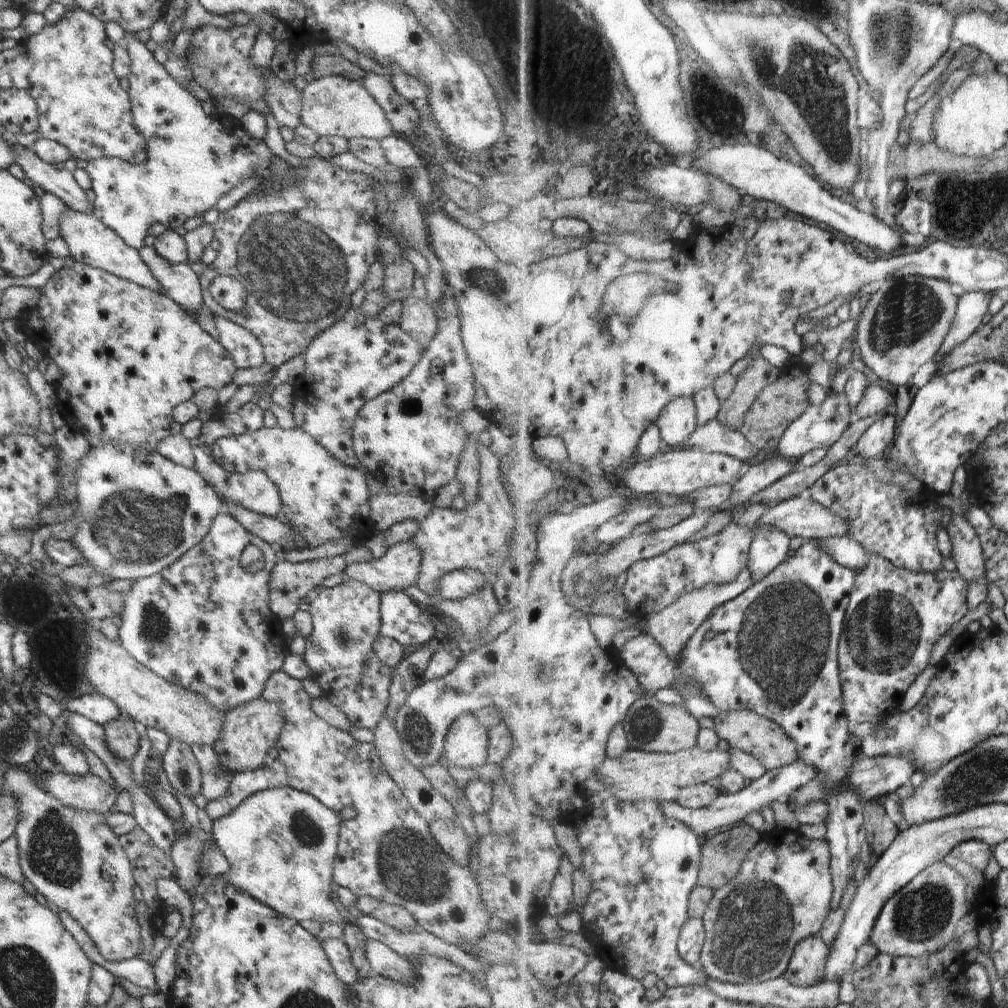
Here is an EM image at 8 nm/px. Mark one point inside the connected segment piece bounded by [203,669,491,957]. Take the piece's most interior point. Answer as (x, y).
(385, 851)

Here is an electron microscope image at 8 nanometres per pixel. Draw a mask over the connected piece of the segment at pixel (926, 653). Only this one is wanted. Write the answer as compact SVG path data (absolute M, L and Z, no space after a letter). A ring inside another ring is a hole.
M868 552L867 567L857 572L858 583L850 596L847 626L839 650L846 712L851 724L872 723L878 717L900 714L908 691L927 670L936 644L970 612L969 582L958 568L955 571L940 569L938 572L917 573L900 568L878 553Z

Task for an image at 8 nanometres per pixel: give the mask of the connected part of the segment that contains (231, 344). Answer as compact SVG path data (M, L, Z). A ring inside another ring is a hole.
M213 317L218 341L228 351L236 368L258 368L264 364L263 346L251 332L224 317Z

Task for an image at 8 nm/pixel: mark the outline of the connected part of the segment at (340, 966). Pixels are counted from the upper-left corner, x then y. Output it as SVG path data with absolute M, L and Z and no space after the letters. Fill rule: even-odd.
M323 939L321 941L322 951L325 952L326 959L329 960L334 974L345 985L357 983L361 976L357 973L357 968L351 959L350 951L346 943L340 939Z

